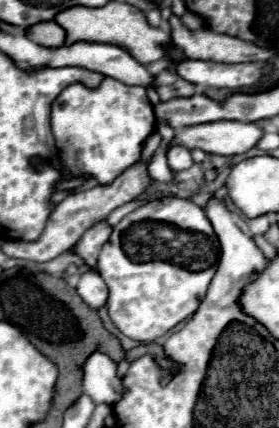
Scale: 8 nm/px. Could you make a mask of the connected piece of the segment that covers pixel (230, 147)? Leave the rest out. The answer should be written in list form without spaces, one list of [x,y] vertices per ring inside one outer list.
[[[213,121],[181,129],[167,147],[183,145],[189,151],[203,149],[215,155],[239,155],[249,151],[261,139],[263,129],[257,123],[243,121]]]

